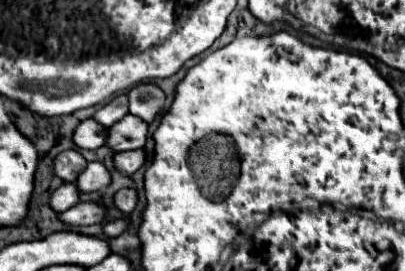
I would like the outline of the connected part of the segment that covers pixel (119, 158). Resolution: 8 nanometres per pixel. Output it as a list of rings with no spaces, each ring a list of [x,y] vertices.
[[[128,150],[128,152],[120,152],[114,154],[114,168],[118,172],[124,172],[128,176],[132,176],[144,162],[144,150]]]

